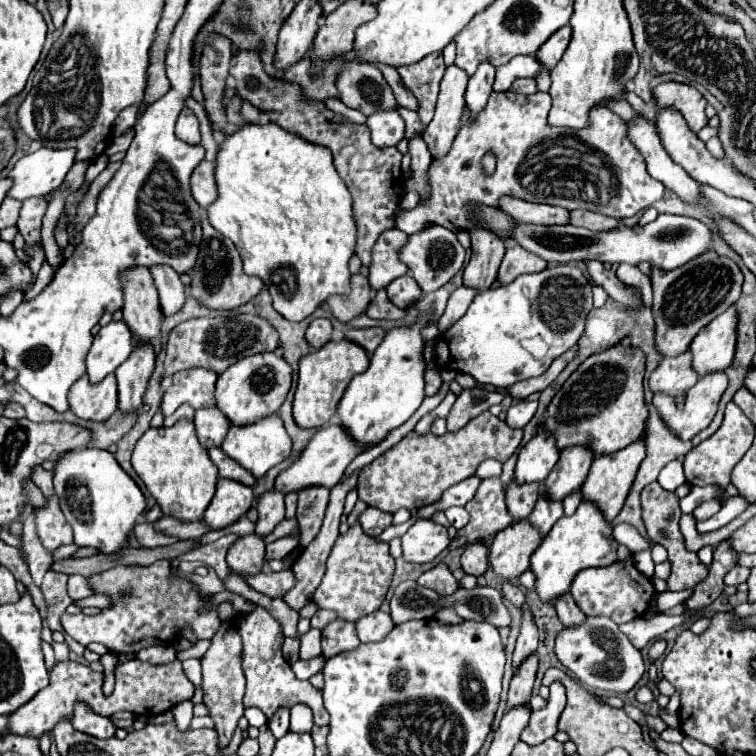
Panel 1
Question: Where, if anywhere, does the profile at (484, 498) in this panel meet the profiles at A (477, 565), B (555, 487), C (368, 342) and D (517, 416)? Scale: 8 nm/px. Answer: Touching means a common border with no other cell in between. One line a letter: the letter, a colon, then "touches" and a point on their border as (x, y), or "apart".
A: touches (474, 542)
B: apart
C: apart
D: apart

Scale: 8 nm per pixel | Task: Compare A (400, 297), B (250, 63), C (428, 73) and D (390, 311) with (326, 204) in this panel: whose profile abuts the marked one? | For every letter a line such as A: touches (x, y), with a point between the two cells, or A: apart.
A: apart
B: touches (334, 166)
C: apart
D: apart

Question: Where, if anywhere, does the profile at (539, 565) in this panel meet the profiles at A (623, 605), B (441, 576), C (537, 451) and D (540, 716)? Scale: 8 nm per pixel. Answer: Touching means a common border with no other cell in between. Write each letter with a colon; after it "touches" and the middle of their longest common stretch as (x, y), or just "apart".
A: touches (586, 569)
B: apart
C: apart
D: apart

